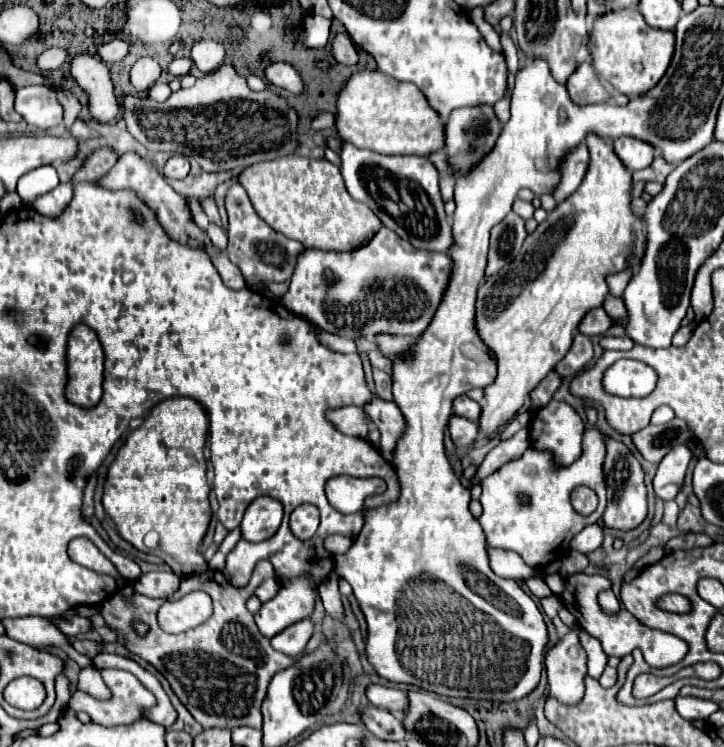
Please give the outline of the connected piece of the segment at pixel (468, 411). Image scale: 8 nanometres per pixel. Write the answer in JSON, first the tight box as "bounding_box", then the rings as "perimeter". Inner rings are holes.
{"bounding_box":[454,395,480,421],"perimeter":[[[460,395],[454,399],[454,415],[476,421],[480,417],[480,405],[476,401],[472,401],[470,397]]]}

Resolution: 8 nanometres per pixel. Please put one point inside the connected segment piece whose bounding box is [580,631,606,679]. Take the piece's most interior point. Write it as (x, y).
(596, 659)

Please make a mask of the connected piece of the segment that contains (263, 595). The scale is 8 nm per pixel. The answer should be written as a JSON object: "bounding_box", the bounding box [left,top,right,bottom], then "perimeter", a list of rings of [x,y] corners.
{"bounding_box":[256,578,280,603],"perimeter":[[[272,578],[256,589],[256,597],[264,603],[264,601],[272,599],[272,597],[278,593],[278,589],[280,589],[278,580],[276,578]]]}

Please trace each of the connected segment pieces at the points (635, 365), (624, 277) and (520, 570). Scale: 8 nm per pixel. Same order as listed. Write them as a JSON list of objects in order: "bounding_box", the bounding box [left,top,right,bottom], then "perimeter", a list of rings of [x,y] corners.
[{"bounding_box":[602,361,656,397],"perimeter":[[[616,361],[602,379],[604,391],[616,397],[644,397],[656,387],[656,373],[638,361]]]},{"bounding_box":[606,267,632,297],"perimeter":[[[626,267],[624,271],[618,271],[618,273],[612,273],[606,277],[606,283],[608,283],[608,289],[610,289],[610,295],[614,297],[622,297],[628,281],[632,277],[632,269]]]},{"bounding_box":[488,549,536,579],"perimeter":[[[488,549],[490,555],[490,567],[494,573],[500,577],[510,577],[510,579],[528,579],[536,571],[528,567],[518,553],[502,551],[502,549]]]}]

